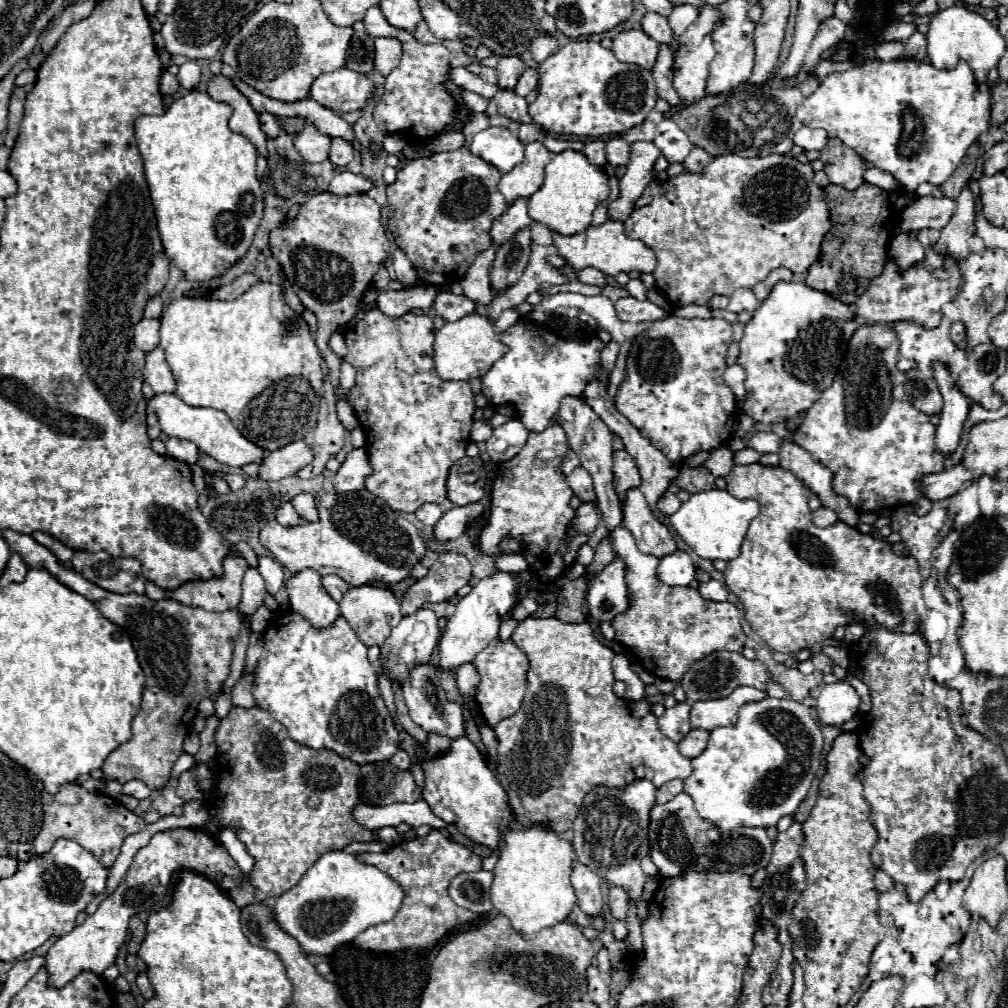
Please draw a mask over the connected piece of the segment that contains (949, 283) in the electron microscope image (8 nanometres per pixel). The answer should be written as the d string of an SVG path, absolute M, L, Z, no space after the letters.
M921 230L915 232L919 242L925 246L927 256L921 264L909 268L907 272L897 272L897 266L893 260L889 260L883 268L883 274L869 284L869 288L857 298L855 302L855 314L869 324L881 322L897 322L897 320L917 320L919 324L925 324L925 328L935 328L941 320L941 306L945 302L951 302L961 284L961 274L959 274L959 264L955 260L945 260L945 256L933 252L933 242L931 242L931 230Z

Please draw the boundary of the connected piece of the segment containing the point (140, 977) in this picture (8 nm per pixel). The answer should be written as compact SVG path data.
M145 972L137 974L137 988L139 988L139 992L141 992L143 998L153 998L153 986L151 986L151 982L149 982L149 978L147 978Z

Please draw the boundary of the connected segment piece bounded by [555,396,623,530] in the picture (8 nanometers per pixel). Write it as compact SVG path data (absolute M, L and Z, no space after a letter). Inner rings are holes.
M565 396L559 404L559 410L555 414L555 420L563 426L563 430L567 432L569 438L569 448L579 456L581 466L591 474L595 494L597 494L597 508L601 510L607 528L613 530L617 526L621 526L621 502L617 498L617 492L613 488L613 432L607 428L607 424L593 412L593 408L579 396Z

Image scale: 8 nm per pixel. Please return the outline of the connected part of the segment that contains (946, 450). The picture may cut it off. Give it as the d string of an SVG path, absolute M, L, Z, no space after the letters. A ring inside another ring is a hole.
M941 362L933 364L933 376L939 384L939 392L943 396L943 410L939 414L939 426L937 426L937 450L943 454L951 454L957 444L959 436L963 432L963 422L969 412L969 398L965 398L957 384L955 378L949 374L947 366Z

